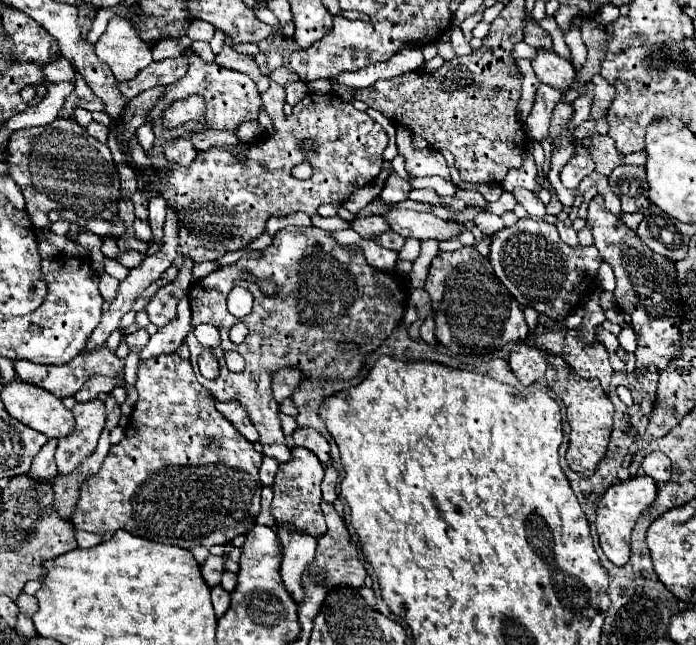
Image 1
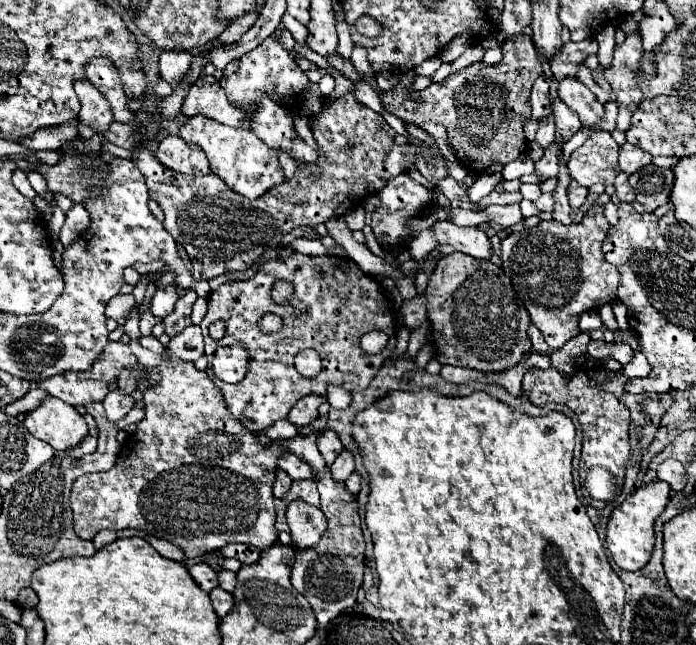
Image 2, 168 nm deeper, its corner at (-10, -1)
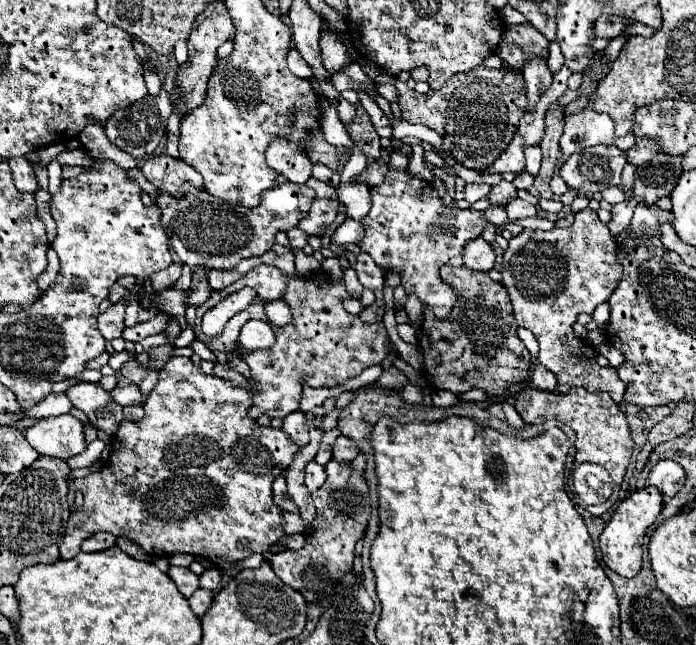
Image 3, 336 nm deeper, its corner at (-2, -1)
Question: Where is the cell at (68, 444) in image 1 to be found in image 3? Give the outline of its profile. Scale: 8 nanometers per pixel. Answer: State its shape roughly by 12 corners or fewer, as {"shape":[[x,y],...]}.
{"shape":[[118,377],[118,385],[110,391],[112,399],[122,407],[142,405],[140,385]]}

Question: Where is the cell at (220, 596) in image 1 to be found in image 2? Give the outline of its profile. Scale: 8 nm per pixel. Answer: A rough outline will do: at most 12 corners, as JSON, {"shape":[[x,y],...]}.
{"shape":[[216,587],[210,599],[218,617],[224,617],[234,607],[232,593]]}

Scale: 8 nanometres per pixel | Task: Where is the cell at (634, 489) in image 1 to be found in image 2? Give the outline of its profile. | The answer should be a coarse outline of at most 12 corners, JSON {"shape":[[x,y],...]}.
{"shape":[[652,481],[610,515],[614,563],[638,571],[654,547],[654,521],[670,485]]}

